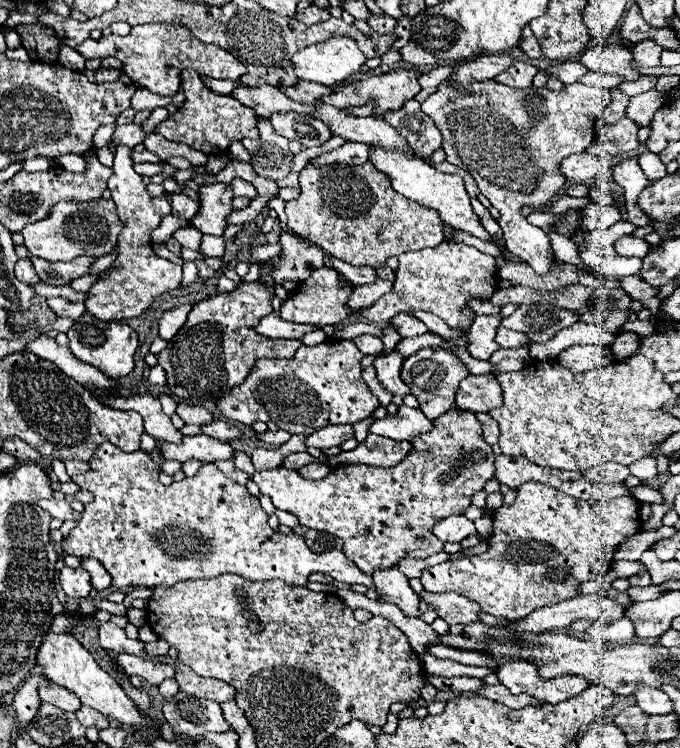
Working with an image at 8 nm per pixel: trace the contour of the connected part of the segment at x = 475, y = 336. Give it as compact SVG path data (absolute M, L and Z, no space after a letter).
M476 316L473 320L470 330L466 332L468 338L468 352L478 358L478 360L488 360L492 352L500 350L500 344L494 340L494 334L497 332L503 317L498 316Z

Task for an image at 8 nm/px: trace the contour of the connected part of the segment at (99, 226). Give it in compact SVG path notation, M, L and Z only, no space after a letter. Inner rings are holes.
M90 200L84 204L76 202L60 202L48 218L28 224L22 230L24 244L32 256L40 256L50 262L72 260L78 256L104 256L112 252L118 234L122 232L124 222L116 214L116 206L112 200Z

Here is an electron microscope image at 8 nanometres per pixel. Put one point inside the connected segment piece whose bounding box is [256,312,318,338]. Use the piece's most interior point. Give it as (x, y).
(272, 325)

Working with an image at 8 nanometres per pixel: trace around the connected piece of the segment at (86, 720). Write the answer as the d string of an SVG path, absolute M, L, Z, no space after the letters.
M82 706L82 708L76 712L76 716L78 716L78 720L80 720L80 724L82 724L84 728L104 730L104 728L110 726L110 722L108 722L106 716L102 716L98 710L88 708L88 706Z

